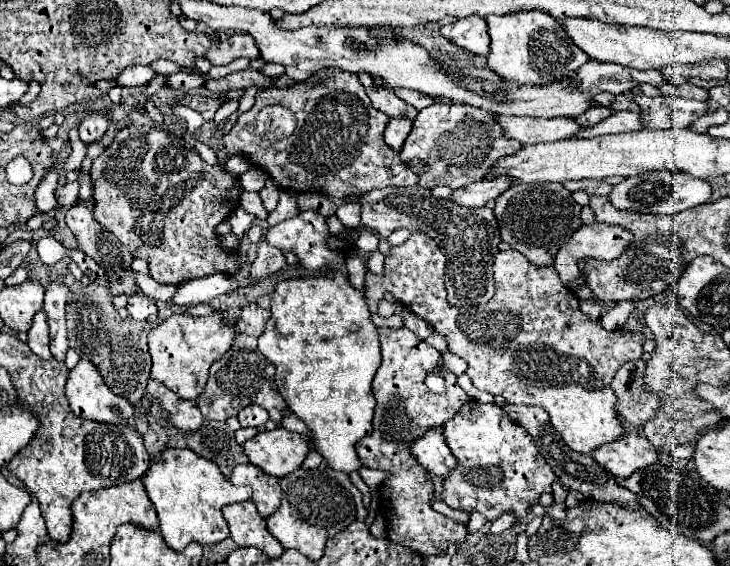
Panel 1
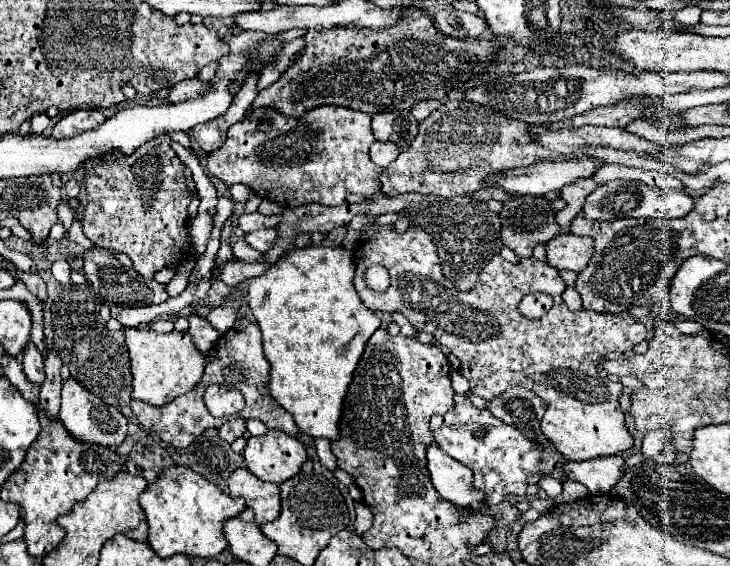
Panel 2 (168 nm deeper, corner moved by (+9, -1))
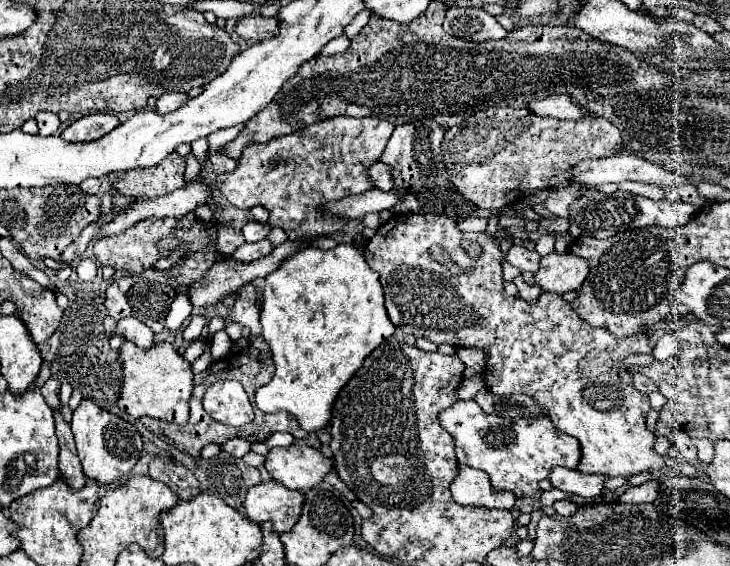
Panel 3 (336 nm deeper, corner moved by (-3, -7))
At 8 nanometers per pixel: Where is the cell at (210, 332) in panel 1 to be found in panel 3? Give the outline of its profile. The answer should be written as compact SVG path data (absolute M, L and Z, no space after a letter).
M124 342L120 348L120 360L124 364L124 386L118 406L134 418L152 416L166 422L184 426L188 422L188 400L192 396L194 372L192 364L184 360L170 342L158 342L148 350L140 350L134 342Z

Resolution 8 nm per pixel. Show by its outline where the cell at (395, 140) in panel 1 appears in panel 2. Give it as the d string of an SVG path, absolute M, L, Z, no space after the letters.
M376 140L376 142L370 146L370 160L372 160L374 164L378 164L378 166L388 166L388 164L392 164L398 154L400 154L400 152L398 152L396 144L380 144L380 142Z

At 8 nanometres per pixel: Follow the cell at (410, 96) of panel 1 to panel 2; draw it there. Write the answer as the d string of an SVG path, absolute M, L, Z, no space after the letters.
M424 100L424 102L416 104L410 112L412 112L412 116L414 116L418 122L422 122L422 120L428 118L428 114L430 114L432 110L438 110L441 106L440 100Z

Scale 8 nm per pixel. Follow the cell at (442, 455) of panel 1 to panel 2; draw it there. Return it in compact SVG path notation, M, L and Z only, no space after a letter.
M436 444L428 446L428 470L434 488L444 500L464 508L484 502L486 494L472 486L472 470L450 458Z

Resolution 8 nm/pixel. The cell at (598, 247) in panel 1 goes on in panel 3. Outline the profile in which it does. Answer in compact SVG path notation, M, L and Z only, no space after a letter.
M548 254L540 260L540 270L534 274L536 284L550 292L570 292L582 286L588 276L588 262L576 258L576 254Z

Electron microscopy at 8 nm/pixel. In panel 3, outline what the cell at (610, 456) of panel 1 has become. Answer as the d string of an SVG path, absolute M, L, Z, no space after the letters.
M554 468L548 478L558 490L578 494L588 500L600 496L604 482L608 480L600 478L600 474L582 474L580 470L570 470L570 468Z

